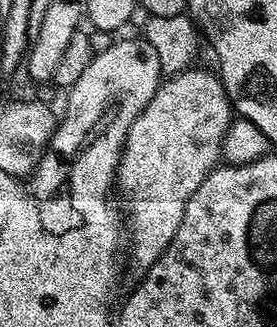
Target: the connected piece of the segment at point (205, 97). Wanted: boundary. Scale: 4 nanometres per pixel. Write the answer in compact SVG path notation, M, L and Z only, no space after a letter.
M198 68L182 70L180 74L172 74L160 81L153 100L149 100L141 116L133 120L119 154L115 186L117 194L119 190L127 205L131 258L140 266L140 271L147 271L163 255L165 248L169 248L177 228L181 228L181 216L185 216L185 208L189 205L193 192L201 188L201 180L205 180L205 176L209 176L220 161L223 141L232 121L233 107L223 87L223 79L218 73L211 71L210 74L209 71Z

